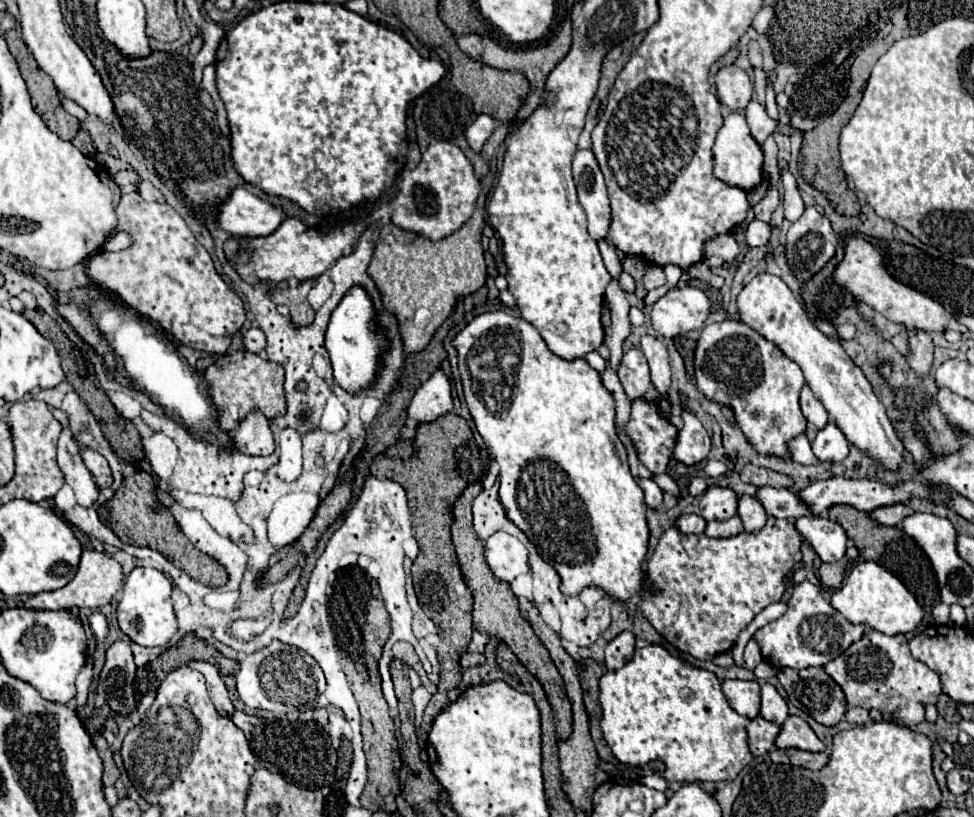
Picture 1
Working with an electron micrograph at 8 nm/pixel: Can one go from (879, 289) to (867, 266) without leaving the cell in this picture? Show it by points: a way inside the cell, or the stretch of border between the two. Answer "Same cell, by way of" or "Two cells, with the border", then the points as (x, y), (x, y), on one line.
Same cell, by way of (876, 278)

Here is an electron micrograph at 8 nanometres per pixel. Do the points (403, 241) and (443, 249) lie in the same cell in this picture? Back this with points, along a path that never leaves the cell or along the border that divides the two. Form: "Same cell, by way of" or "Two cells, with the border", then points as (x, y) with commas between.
Same cell, by way of (421, 256)

